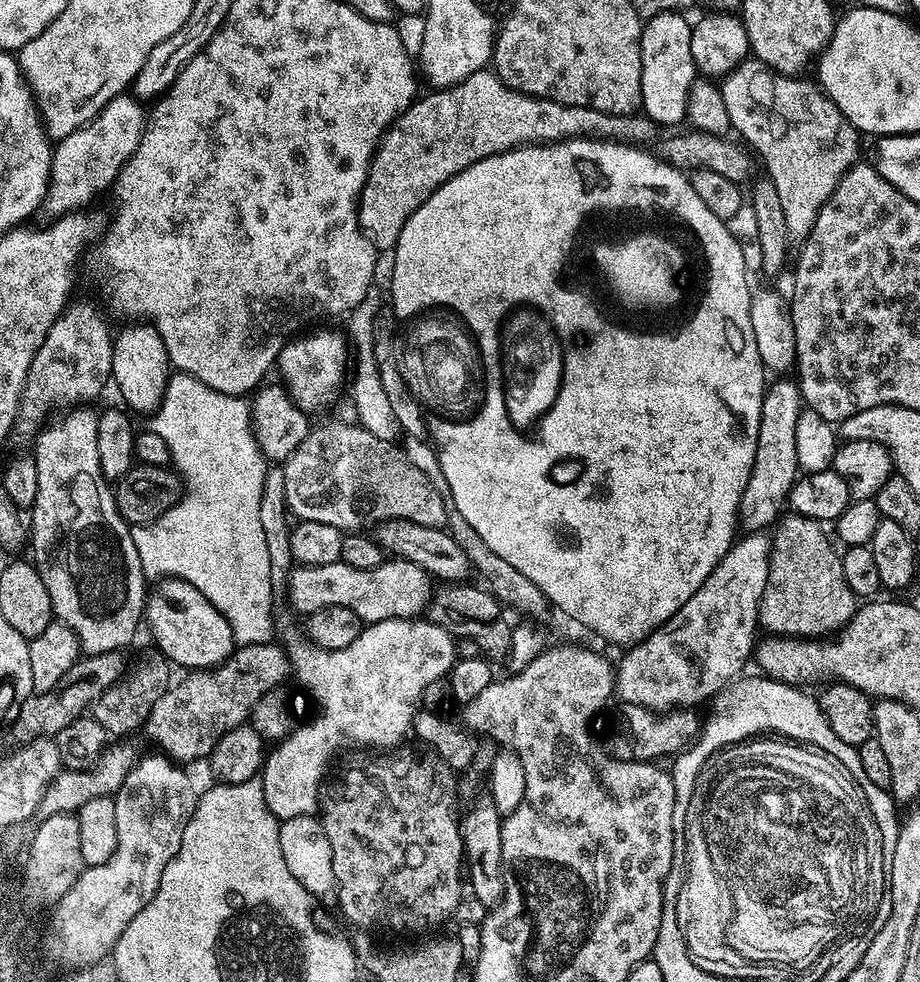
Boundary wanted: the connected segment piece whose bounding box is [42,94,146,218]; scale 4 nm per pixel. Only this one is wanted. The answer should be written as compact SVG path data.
M135 95L115 96L89 124L74 130L74 134L62 138L53 147L48 188L42 203L42 212L48 218L80 212L99 192L107 193L111 189L144 133L146 112L140 108L143 108L141 101Z

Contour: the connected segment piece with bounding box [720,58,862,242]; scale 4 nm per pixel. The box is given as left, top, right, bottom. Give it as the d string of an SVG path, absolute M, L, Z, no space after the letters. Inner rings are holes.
M749 58L723 77L720 84L722 102L726 102L726 111L730 113L730 122L738 133L739 139L753 153L764 159L766 175L774 182L778 190L778 202L786 217L786 230L793 241L802 242L814 230L814 222L822 206L834 194L840 179L861 159L861 133L851 119L844 117L844 112L832 101L829 93L821 90L815 83L800 80L796 76L783 76L768 68L762 61Z

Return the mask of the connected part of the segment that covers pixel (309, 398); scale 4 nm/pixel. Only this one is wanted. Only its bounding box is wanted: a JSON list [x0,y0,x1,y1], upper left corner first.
[278,332,350,414]

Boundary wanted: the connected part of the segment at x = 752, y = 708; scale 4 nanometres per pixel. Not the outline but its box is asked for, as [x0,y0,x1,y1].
[670,674,898,848]

